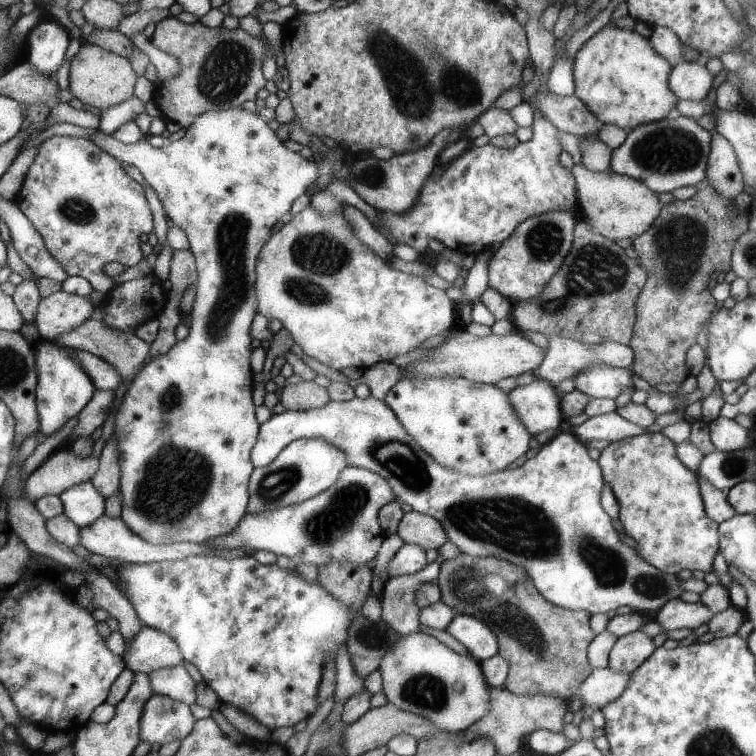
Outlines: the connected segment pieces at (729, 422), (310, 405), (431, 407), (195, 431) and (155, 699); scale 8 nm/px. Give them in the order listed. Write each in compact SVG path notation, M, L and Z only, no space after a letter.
M721 413L710 426L710 438L714 442L715 449L725 452L744 450L752 445L749 432L737 424L734 419Z
M314 381L286 384L279 400L287 410L292 411L324 408L330 401L328 390L322 386L318 386Z
M463 377L402 378L384 401L438 464L470 476L484 476L506 469L528 452L530 431L514 412L509 395L496 385Z
M230 108L220 110L219 112L204 112L194 120L193 126L186 130L186 134L176 142L167 142L162 148L153 148L147 137L139 142L132 144L122 144L117 139L112 138L110 134L97 129L94 138L90 140L106 151L106 154L122 160L132 166L135 166L147 184L150 184L166 212L170 220L175 226L186 232L190 242L190 251L196 256L198 279L195 283L197 286L197 294L194 307L189 313L192 316L190 320L190 334L184 340L174 344L166 354L152 359L149 364L134 376L132 384L128 390L117 413L115 414L114 433L118 440L118 456L120 466L120 487L119 493L122 498L122 516L121 520L128 526L128 529L140 538L154 545L170 545L173 543L202 543L216 536L224 536L228 532L232 532L238 522L246 515L249 506L250 492L249 482L253 476L255 469L250 456L253 452L254 444L256 444L256 434L259 434L260 424L256 422L254 416L254 402L252 402L252 368L250 368L250 354L252 354L252 338L250 338L250 326L252 325L254 316L258 313L258 299L254 292L254 286L257 281L256 267L257 259L260 257L262 246L269 242L272 235L272 226L280 220L280 216L284 216L292 202L300 196L304 195L306 188L318 179L318 166L316 162L312 162L310 157L302 158L300 154L288 150L283 142L278 140L276 132L268 128L268 120L260 118L256 112L248 112L243 108Z
M152 694L144 704L138 736L140 740L151 745L163 746L189 737L196 724L190 705L177 702L168 696Z

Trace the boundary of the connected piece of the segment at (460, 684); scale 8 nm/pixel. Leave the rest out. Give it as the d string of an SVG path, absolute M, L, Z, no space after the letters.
M420 630L414 634L400 636L398 642L389 648L386 656L382 658L379 670L383 677L383 694L389 703L394 704L396 708L400 708L404 712L410 712L410 714L416 714L416 716L430 720L438 731L464 732L471 725L474 725L474 722L481 721L490 710L490 686L486 682L481 664L470 655L456 654L434 636L424 634Z

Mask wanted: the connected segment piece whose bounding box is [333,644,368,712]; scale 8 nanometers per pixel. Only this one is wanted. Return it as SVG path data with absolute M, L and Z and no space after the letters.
M342 644L340 650L336 652L336 690L334 694L334 711L339 712L343 704L346 704L350 698L358 696L360 692L368 692L364 685L364 678L360 678L360 674L356 674L354 664L350 660L347 652L347 645Z

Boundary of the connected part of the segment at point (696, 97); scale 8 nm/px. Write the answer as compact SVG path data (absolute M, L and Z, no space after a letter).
M695 61L679 63L670 74L670 90L679 100L700 101L713 92L714 75Z

